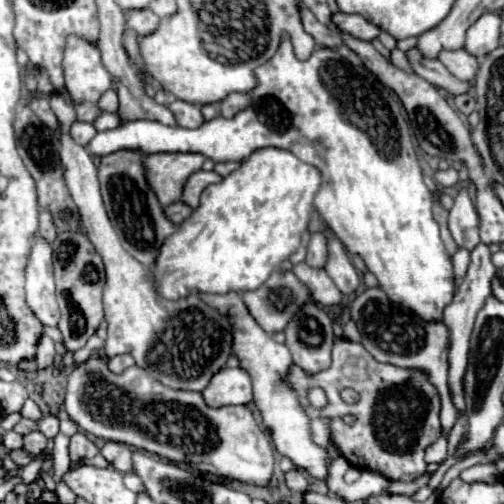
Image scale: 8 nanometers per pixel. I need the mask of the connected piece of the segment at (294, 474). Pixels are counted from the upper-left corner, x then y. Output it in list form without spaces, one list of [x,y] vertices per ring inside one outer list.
[[[292,468],[292,470],[286,474],[286,484],[288,484],[288,488],[294,490],[294,492],[308,492],[308,488],[310,488],[310,482],[308,482],[296,468]]]

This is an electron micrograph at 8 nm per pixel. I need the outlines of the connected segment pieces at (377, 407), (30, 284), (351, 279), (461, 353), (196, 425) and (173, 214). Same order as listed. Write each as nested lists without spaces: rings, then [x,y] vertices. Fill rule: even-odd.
[[[334,340],[332,366],[320,374],[304,374],[298,366],[290,368],[290,384],[298,392],[300,404],[308,410],[310,418],[330,416],[330,438],[344,454],[344,458],[356,468],[370,468],[384,474],[390,480],[412,482],[426,470],[424,450],[440,436],[440,396],[436,388],[418,370],[400,370],[398,366],[384,366],[376,362],[364,346],[348,340]],[[322,388],[328,396],[324,408],[314,408],[308,402],[308,390]],[[342,388],[354,388],[360,394],[360,402],[346,404],[340,398]],[[352,414],[356,422],[352,426],[342,424],[342,416]]]
[[[36,238],[26,270],[26,302],[42,326],[56,326],[60,320],[60,308],[54,292],[52,272],[52,248],[46,240]]]
[[[330,238],[328,240],[328,250],[330,250],[330,260],[328,260],[324,270],[328,272],[328,276],[334,280],[336,288],[344,296],[354,294],[358,290],[358,286],[360,286],[360,278],[358,278],[356,268],[352,266],[352,262],[346,256],[348,254],[346,248],[340,244],[340,240]]]
[[[478,244],[474,250],[470,250],[470,264],[466,270],[466,276],[460,280],[460,286],[456,288],[454,300],[444,308],[444,318],[442,322],[448,326],[450,330],[450,374],[448,374],[448,384],[452,390],[452,400],[454,406],[464,412],[464,370],[468,364],[468,342],[470,342],[470,334],[472,334],[472,326],[476,320],[476,314],[480,312],[480,308],[486,304],[486,300],[492,296],[492,280],[496,276],[496,268],[490,260],[490,250],[486,244]]]
[[[88,358],[68,378],[66,412],[86,432],[152,452],[170,462],[188,462],[214,476],[266,486],[274,470],[274,450],[246,406],[210,408],[200,392],[172,390],[138,366],[124,374],[108,370],[104,358]]]
[[[174,202],[172,206],[166,208],[166,214],[168,218],[174,222],[174,224],[182,224],[194,210],[190,206],[186,206],[184,202]]]

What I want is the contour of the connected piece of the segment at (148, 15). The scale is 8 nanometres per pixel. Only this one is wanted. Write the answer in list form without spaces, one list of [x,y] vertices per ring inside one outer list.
[[[132,10],[132,14],[126,18],[126,24],[132,26],[140,36],[148,36],[158,30],[160,18],[152,10]]]

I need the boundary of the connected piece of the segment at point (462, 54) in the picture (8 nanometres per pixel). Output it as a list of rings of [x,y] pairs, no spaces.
[[[454,50],[454,52],[440,52],[440,58],[438,58],[456,78],[464,80],[464,82],[470,82],[474,80],[476,72],[478,72],[478,60],[468,54],[466,50]]]

